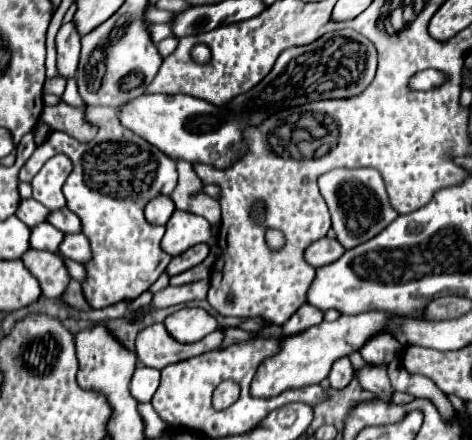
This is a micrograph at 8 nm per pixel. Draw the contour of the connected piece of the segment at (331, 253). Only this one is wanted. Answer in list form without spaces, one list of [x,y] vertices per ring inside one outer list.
[[[323,237],[305,249],[305,261],[313,267],[323,267],[323,265],[337,261],[343,253],[345,253],[345,249],[339,245],[337,239]]]

